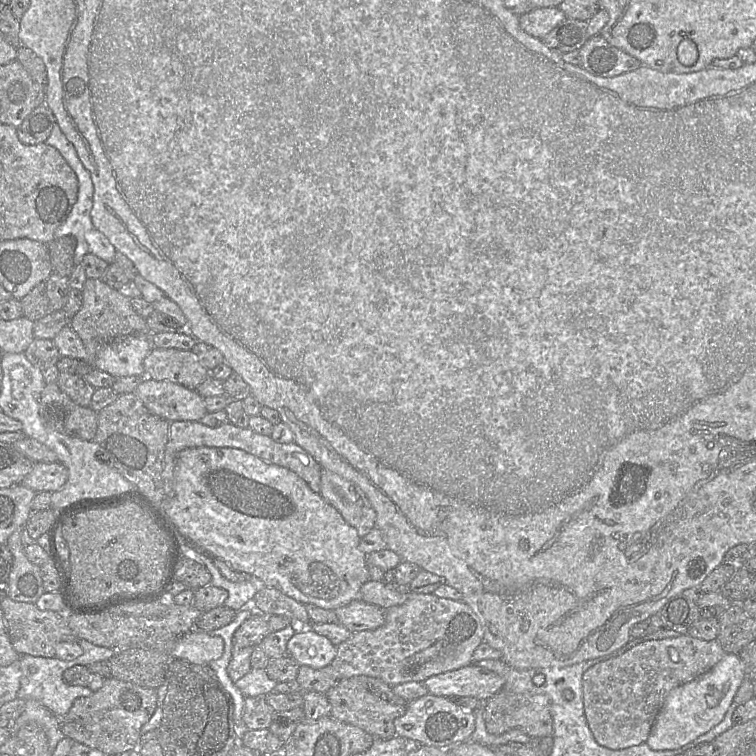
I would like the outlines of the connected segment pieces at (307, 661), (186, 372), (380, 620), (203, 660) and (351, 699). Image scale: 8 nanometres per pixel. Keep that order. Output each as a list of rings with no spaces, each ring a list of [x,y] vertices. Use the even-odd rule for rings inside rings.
[[[306,629],[296,632],[290,638],[286,654],[299,666],[321,669],[332,663],[336,655],[336,647],[327,637]]]
[[[152,348],[144,359],[145,378],[171,381],[196,390],[210,371],[191,350]]]
[[[355,600],[334,610],[337,623],[351,633],[375,630],[385,622],[384,609],[362,600]]]
[[[192,628],[180,636],[170,651],[170,657],[186,660],[192,664],[208,665],[219,659],[224,650],[224,641],[219,636]]]
[[[363,675],[339,679],[326,693],[331,705],[330,716],[340,722],[357,726],[374,738],[390,739],[396,735],[394,720],[406,712],[408,703],[396,695],[392,687],[378,678]]]

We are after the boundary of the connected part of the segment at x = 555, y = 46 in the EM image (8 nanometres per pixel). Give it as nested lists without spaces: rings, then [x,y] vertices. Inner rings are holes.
[[[566,18],[542,40],[545,46],[561,54],[580,50],[588,40],[588,21]]]

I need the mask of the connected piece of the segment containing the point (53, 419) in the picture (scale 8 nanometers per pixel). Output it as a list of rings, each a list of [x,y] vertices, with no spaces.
[[[48,381],[44,387],[39,413],[44,425],[51,430],[86,441],[94,440],[98,412],[76,404],[55,381]]]

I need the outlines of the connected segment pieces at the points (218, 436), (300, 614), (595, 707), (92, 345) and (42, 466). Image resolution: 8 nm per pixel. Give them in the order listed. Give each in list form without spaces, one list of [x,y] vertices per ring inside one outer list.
[[[173,421],[169,425],[169,438],[166,443],[162,478],[164,497],[171,496],[174,488],[174,468],[177,454],[186,448],[196,447],[231,447],[244,450],[269,464],[285,467],[302,478],[313,492],[320,493],[321,465],[301,446],[295,442],[279,443],[271,436],[259,434],[249,427],[241,428],[227,422],[218,427],[209,427],[200,421]]]
[[[264,587],[259,589],[253,600],[264,615],[286,616],[299,627],[310,628],[311,621],[305,605],[283,594],[276,588]]]
[[[681,634],[661,640],[647,640],[623,654],[599,662],[582,676],[582,693],[587,724],[596,742],[613,750],[645,743],[666,695],[675,687],[709,671],[725,655],[717,639],[705,641]]]
[[[87,278],[82,289],[82,307],[70,320],[70,326],[81,338],[88,354],[88,363],[94,368],[97,352],[104,345],[129,335],[149,334],[146,319],[133,308],[131,299],[110,287],[102,279]]]
[[[60,462],[34,463],[32,470],[23,478],[21,484],[36,493],[55,492],[66,484],[68,478],[69,471]]]

